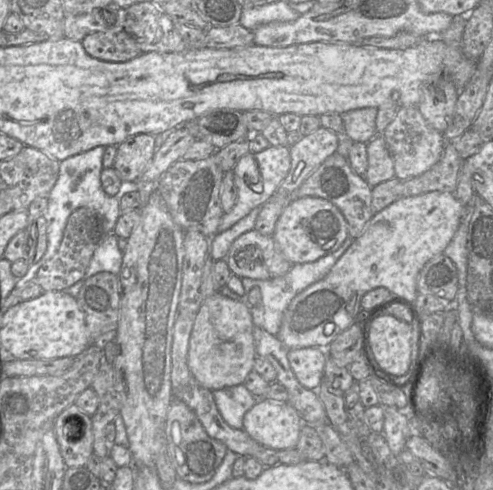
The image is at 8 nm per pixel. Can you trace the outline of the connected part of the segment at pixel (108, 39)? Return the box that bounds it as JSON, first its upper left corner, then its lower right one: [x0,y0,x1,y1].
[81,21,141,62]

